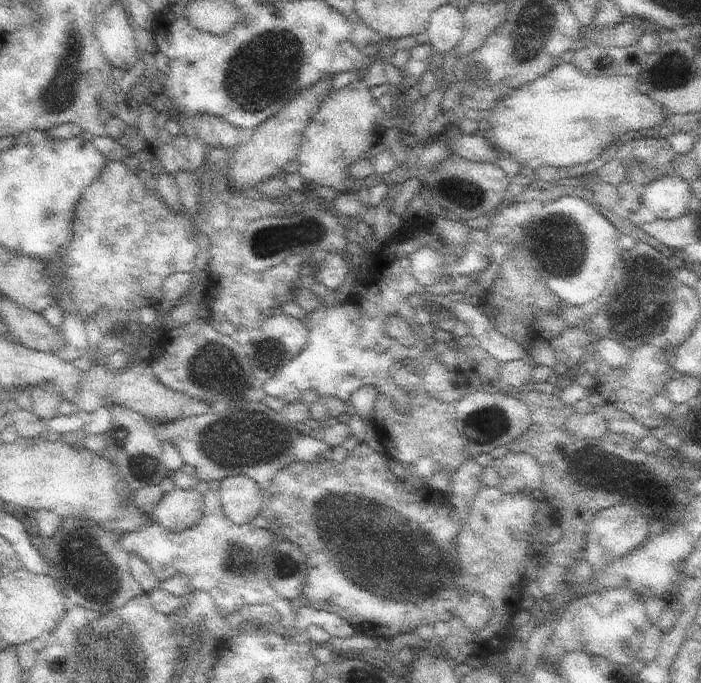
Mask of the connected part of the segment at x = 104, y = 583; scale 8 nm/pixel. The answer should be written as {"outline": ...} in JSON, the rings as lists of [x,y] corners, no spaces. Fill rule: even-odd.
{"outline":[[[71,516],[63,520],[65,524],[61,524],[59,530],[49,540],[49,546],[45,550],[45,560],[49,562],[47,566],[53,568],[51,574],[61,584],[65,596],[73,604],[105,614],[111,608],[121,608],[131,598],[143,596],[143,590],[133,580],[129,570],[129,554],[121,548],[121,538],[123,538],[121,534],[107,532],[101,526],[95,526],[91,520],[79,520]],[[85,602],[105,604],[105,606],[89,606]]]}

